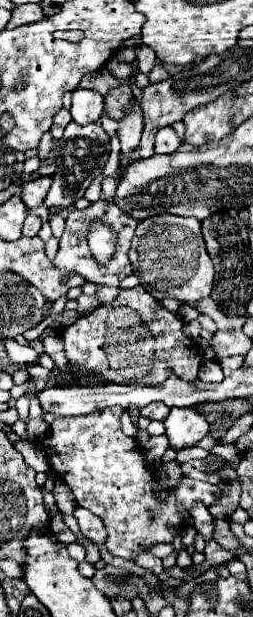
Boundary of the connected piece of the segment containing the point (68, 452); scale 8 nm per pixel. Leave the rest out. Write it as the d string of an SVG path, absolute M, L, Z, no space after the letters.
M110 407L104 411L80 415L80 417L56 417L54 423L50 425L48 433L44 435L44 439L40 439L38 445L50 457L52 469L72 489L78 505L92 511L94 515L98 515L104 521L104 525L108 529L108 539L106 539L108 553L114 557L134 561L138 555L150 551L158 543L172 543L176 537L176 531L182 527L184 515L190 511L190 507L194 503L204 503L206 507L210 507L222 499L222 491L216 485L210 485L204 481L194 481L190 477L180 477L176 487L166 489L166 499L162 501L160 499L162 493L156 489L160 485L160 479L144 461L142 447L132 437L126 437L120 429L122 411L124 411L122 407Z

